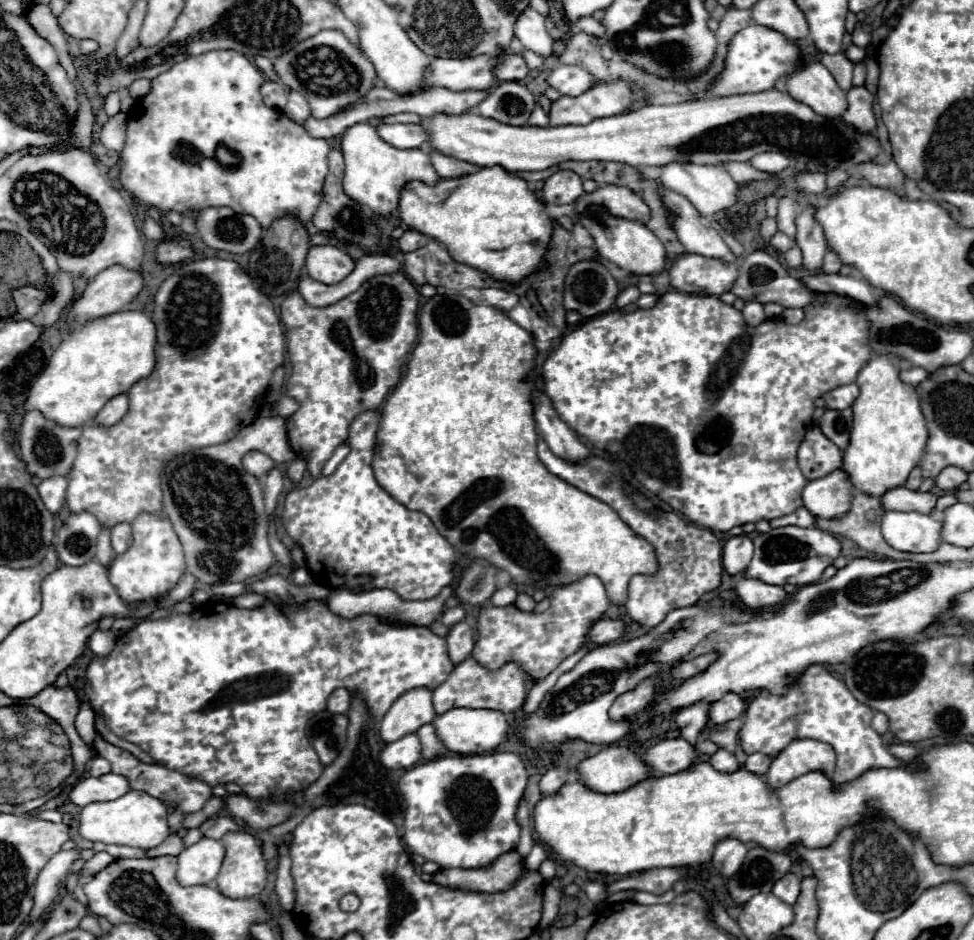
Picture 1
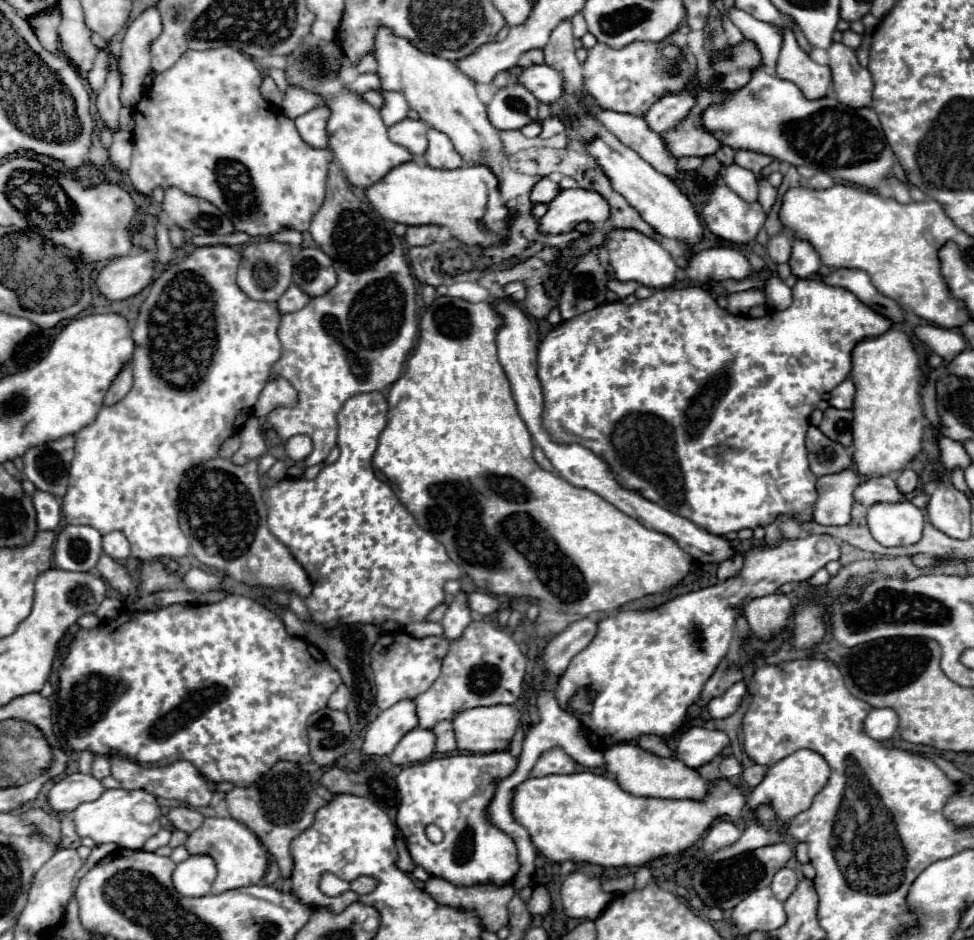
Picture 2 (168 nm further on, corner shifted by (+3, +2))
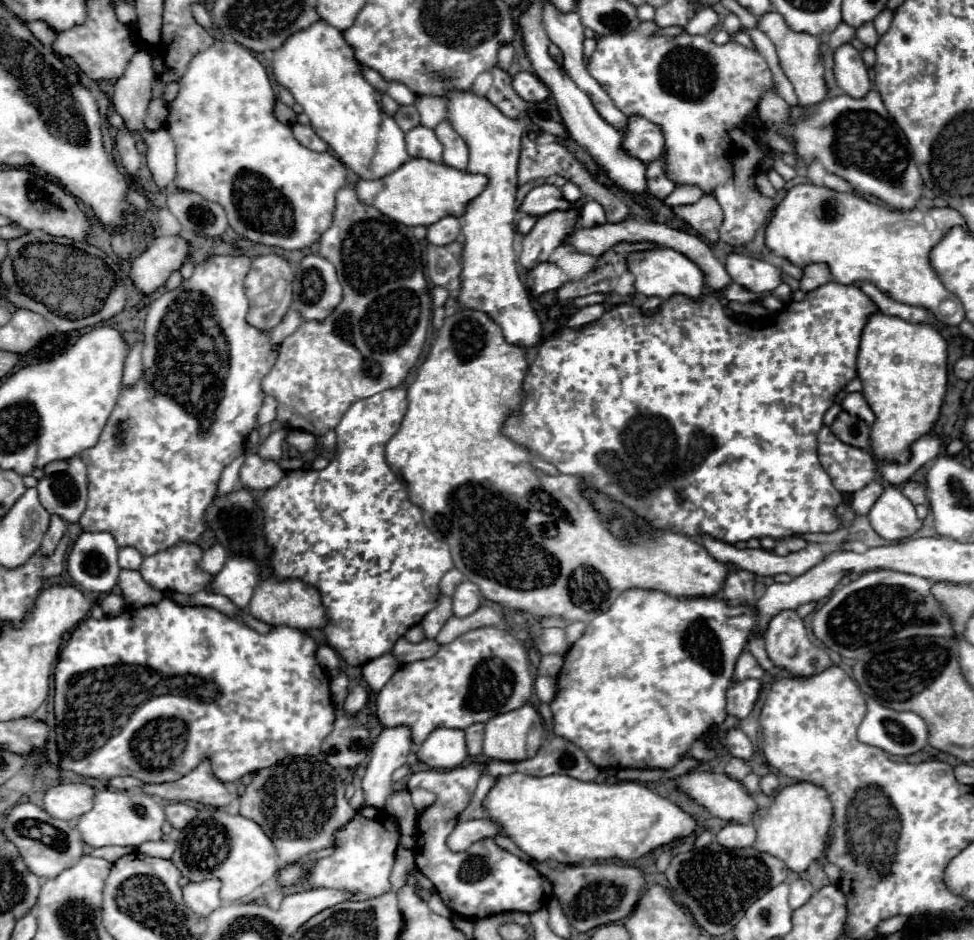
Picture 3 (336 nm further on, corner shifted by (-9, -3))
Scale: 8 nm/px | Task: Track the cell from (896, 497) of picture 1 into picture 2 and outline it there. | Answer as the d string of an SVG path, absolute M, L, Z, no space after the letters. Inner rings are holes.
M876 476L860 484L854 492L854 498L864 506L872 506L874 502L902 502L906 496L898 490L896 480L892 476Z

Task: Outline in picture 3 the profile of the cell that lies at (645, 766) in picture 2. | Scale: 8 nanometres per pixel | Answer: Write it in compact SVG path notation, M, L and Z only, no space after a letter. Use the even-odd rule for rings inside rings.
M686 773L678 779L678 787L696 803L704 805L714 817L752 823L758 817L758 805L744 785L728 775L718 773Z

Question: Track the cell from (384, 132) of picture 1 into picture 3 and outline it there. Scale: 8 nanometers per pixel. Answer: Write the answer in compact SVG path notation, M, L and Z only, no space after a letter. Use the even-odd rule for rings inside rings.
M418 125L406 133L406 147L410 157L430 159L434 163L442 161L442 143L434 135L434 131L424 125Z

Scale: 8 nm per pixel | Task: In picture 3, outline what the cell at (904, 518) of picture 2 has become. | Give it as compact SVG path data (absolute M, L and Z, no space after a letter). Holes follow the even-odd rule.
M896 485L884 487L882 495L866 517L874 531L888 541L906 539L922 525L922 521L916 517L914 505L902 495L902 489Z

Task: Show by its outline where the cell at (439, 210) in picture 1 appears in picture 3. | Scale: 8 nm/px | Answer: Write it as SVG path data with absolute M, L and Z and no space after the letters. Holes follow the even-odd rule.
M408 159L396 171L382 179L358 179L356 181L356 195L362 203L382 211L386 217L408 225L432 225L446 215L460 217L466 211L466 205L472 197L484 191L488 179L484 175L472 175L466 171L458 171L446 167L444 163L434 163L428 159Z

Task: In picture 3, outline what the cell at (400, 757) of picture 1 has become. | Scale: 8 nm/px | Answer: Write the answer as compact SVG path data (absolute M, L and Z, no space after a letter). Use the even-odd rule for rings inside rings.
M440 727L418 747L418 757L432 769L454 769L466 761L466 733Z

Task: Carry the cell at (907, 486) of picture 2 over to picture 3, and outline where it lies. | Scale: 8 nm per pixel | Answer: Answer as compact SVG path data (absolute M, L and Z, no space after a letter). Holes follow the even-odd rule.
M914 481L906 483L906 485L902 487L902 493L904 493L914 505L920 505L920 503L926 503L926 501L928 501L928 499L926 499L926 489L924 489L924 485L914 483Z

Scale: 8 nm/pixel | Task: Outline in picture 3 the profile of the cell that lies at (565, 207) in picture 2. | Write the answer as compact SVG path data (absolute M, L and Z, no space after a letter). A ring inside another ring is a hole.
M574 209L552 211L540 217L534 229L522 239L522 251L518 257L520 267L530 271L538 263L548 261L550 253L564 241L564 237L576 229L576 223L578 223L578 211Z

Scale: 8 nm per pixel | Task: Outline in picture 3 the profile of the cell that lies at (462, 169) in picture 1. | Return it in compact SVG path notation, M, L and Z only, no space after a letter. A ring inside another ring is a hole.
M444 119L442 123L438 123L434 133L440 139L440 143L444 145L444 163L448 167L454 167L454 169L466 169L466 165L468 165L468 147L462 141L462 137L454 131L450 121Z

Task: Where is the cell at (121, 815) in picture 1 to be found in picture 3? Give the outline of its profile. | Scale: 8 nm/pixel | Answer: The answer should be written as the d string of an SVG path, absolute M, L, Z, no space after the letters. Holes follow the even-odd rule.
M104 789L94 795L94 807L86 815L80 815L78 831L82 833L84 843L94 849L106 845L122 845L136 849L146 841L160 841L164 821L164 807L158 799L142 791Z

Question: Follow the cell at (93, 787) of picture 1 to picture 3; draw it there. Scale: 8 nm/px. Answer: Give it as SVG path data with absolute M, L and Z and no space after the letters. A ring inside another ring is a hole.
M70 783L70 785L56 785L46 791L44 795L44 811L54 815L54 819L70 821L74 817L84 815L92 807L94 789L86 783Z

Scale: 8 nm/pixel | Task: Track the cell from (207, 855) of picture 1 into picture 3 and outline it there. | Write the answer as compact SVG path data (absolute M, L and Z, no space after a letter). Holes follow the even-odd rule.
M206 879L200 883L186 885L182 889L182 899L184 899L186 907L190 907L190 911L206 917L222 905L218 891L220 891L220 881L218 879Z

